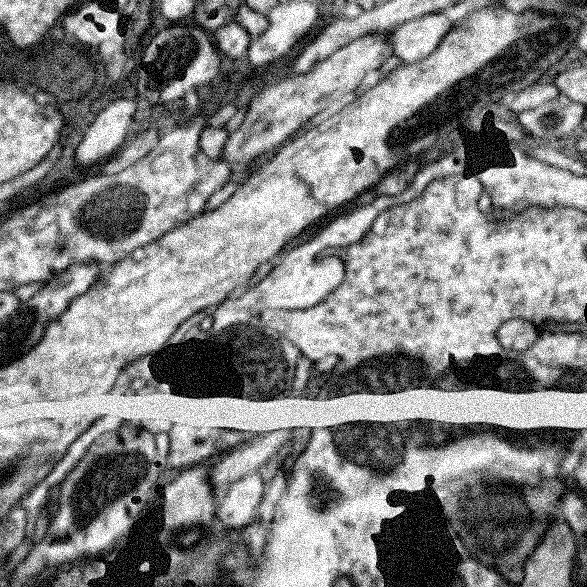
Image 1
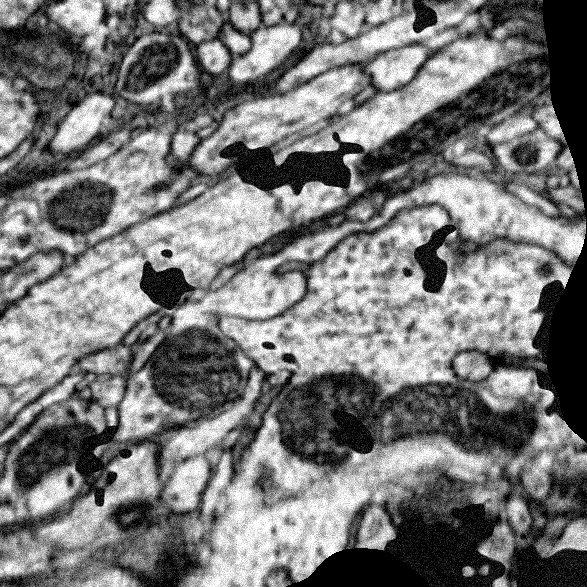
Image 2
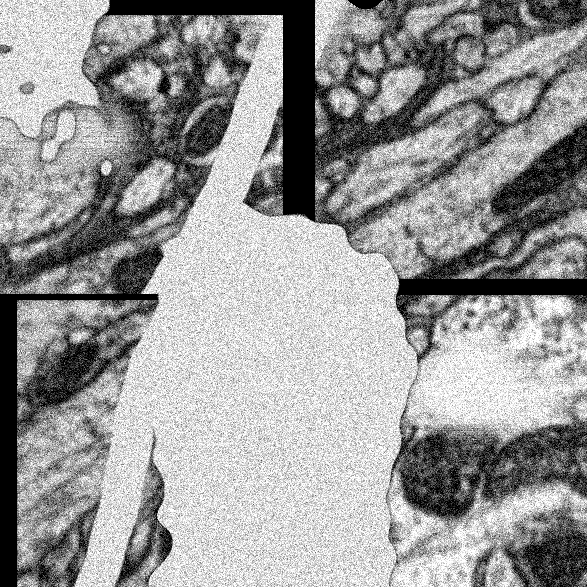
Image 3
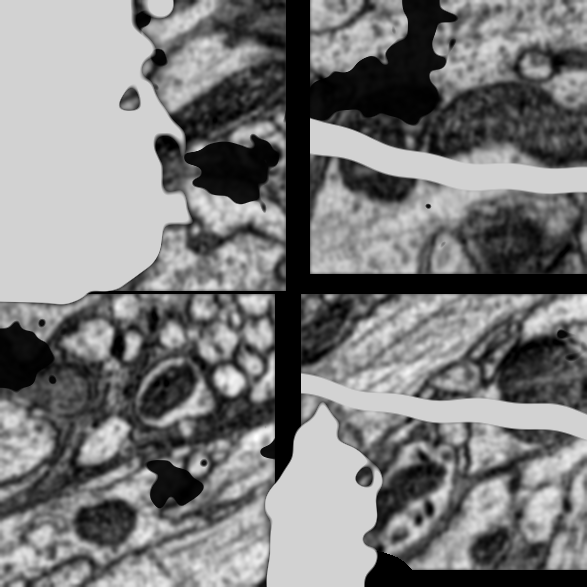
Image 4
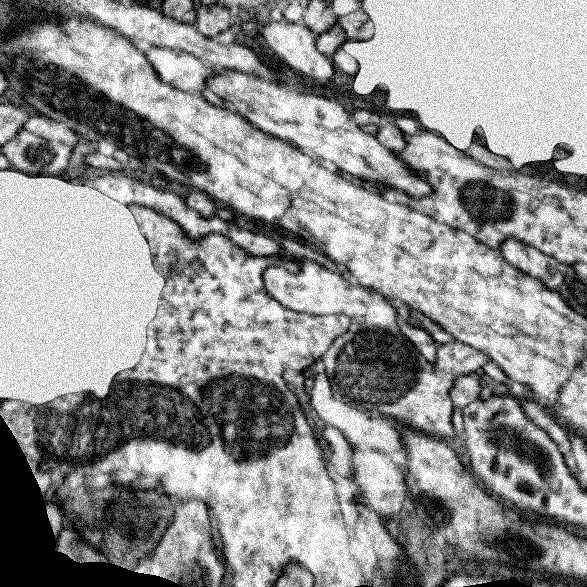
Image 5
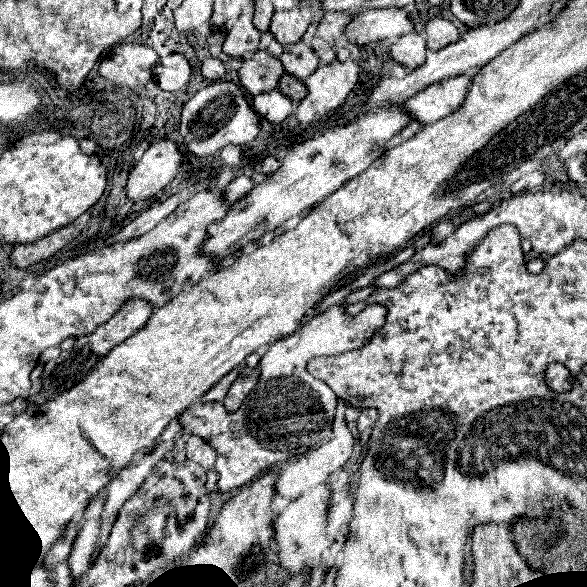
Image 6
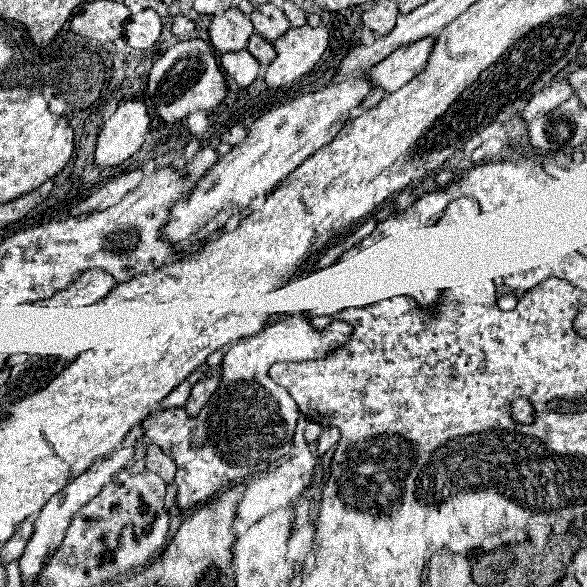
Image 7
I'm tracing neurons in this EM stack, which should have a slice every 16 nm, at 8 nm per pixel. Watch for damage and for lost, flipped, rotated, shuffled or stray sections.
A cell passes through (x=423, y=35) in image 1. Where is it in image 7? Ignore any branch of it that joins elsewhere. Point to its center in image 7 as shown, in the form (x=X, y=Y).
(x=407, y=63)

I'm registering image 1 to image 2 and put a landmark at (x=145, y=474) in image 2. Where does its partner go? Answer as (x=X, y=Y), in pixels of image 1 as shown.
(x=202, y=496)

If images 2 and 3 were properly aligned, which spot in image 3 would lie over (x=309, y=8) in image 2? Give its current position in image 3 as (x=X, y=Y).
(x=430, y=45)

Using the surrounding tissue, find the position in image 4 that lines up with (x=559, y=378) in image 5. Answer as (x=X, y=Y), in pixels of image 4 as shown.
(x=359, y=424)

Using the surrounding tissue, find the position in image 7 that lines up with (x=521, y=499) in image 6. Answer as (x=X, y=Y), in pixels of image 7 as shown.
(x=477, y=529)

